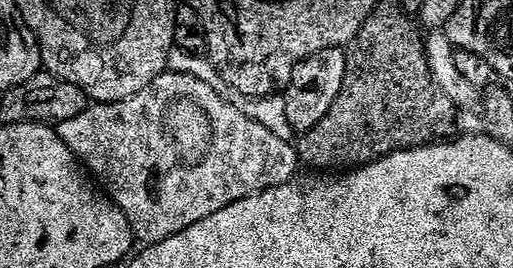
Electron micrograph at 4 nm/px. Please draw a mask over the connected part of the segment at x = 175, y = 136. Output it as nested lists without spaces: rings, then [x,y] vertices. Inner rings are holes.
[[[167,71],[160,74],[152,83],[148,83],[148,87],[144,87],[136,95],[132,95],[128,99],[91,104],[80,115],[61,122],[57,126],[58,136],[61,137],[63,143],[72,143],[70,149],[74,153],[78,149],[82,149],[82,151],[108,149],[108,163],[112,163],[110,175],[114,179],[114,187],[118,189],[118,198],[122,201],[124,211],[127,212],[127,215],[135,226],[140,227],[142,225],[143,231],[150,236],[150,239],[163,241],[165,237],[176,235],[188,227],[192,227],[196,223],[208,219],[208,215],[216,215],[216,211],[224,211],[224,207],[228,207],[240,199],[250,197],[254,193],[262,193],[266,189],[271,189],[273,185],[282,184],[283,181],[293,181],[299,172],[300,158],[297,148],[289,140],[279,138],[274,133],[273,128],[262,124],[261,120],[254,118],[253,121],[248,114],[241,113],[234,105],[229,105],[225,101],[226,99],[223,94],[216,92],[212,87],[208,87],[206,83],[200,82],[199,79],[193,78],[192,75],[176,74]]]

